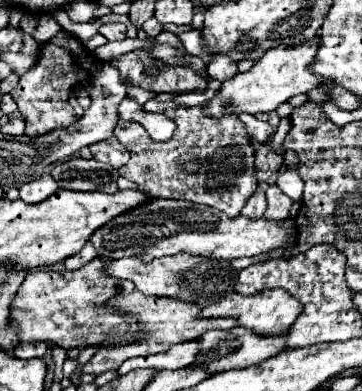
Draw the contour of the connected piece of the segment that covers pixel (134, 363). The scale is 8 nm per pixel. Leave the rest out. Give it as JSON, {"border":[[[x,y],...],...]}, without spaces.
{"border":[[[197,341],[179,343],[179,345],[173,345],[169,351],[163,351],[163,353],[157,353],[157,355],[127,359],[127,361],[119,367],[119,375],[125,375],[125,373],[129,373],[129,371],[133,371],[133,369],[145,369],[145,367],[153,367],[153,369],[159,369],[159,371],[189,367],[191,361],[197,359],[199,351],[201,351],[201,349],[199,349]]]}

